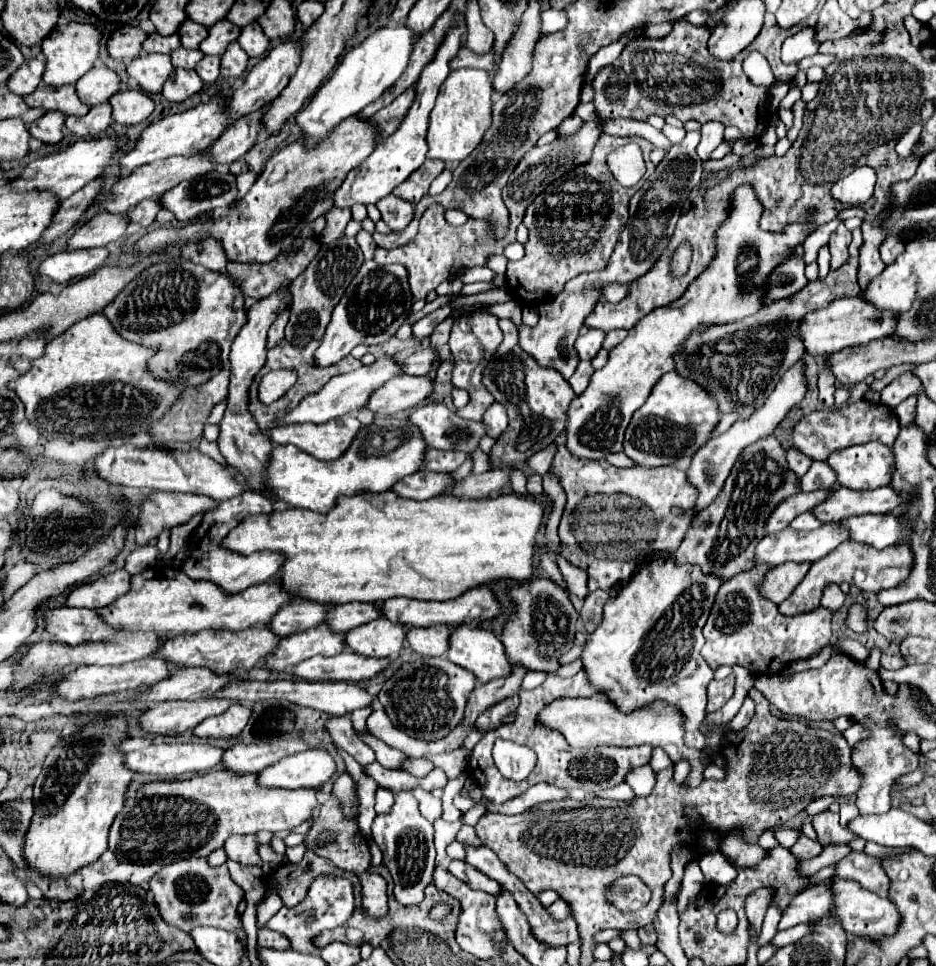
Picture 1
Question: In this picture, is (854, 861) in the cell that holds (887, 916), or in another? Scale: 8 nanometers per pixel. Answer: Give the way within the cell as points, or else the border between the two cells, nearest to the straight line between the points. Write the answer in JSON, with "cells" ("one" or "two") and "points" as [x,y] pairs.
{"cells":"two","points":[[833,876],[842,879],[857,881],[863,888],[873,891],[875,894],[877,894],[877,896],[888,898]]}

